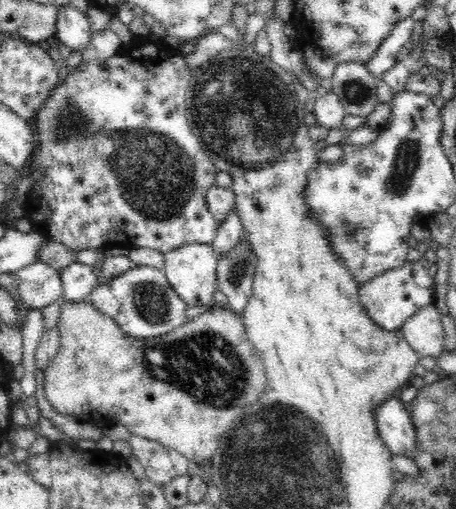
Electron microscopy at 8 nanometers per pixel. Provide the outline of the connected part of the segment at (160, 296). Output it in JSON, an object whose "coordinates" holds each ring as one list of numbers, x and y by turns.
{"coordinates":[[148,265,133,266,124,274,112,277,108,282,99,282,89,295,89,301,95,309,102,315,114,319,120,329,136,339,149,339,152,337,163,336,186,323,185,310,188,305,177,295,171,287,164,271,159,271]]}

